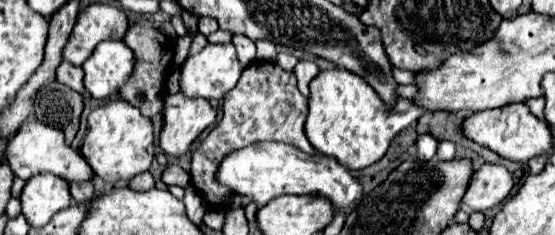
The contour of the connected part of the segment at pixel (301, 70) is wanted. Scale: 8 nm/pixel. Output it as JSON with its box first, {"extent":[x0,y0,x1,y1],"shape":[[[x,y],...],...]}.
{"extent":[294,60,320,96],"shape":[[[302,60],[302,62],[298,62],[296,64],[296,68],[294,68],[294,74],[296,74],[296,78],[298,78],[298,90],[300,90],[300,94],[302,96],[310,96],[310,92],[308,92],[308,84],[310,84],[310,80],[318,74],[320,70],[318,70],[318,66],[314,64],[314,62],[306,62],[306,60]]]}

